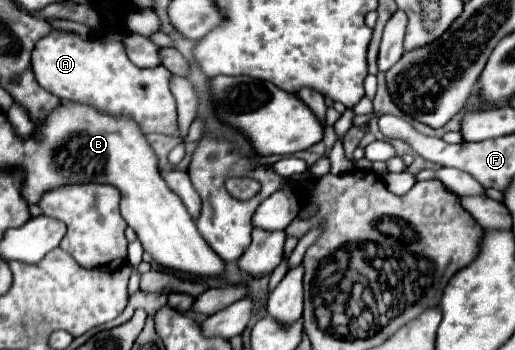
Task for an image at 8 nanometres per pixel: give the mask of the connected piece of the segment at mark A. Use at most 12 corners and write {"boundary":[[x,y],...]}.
{"boundary":[[51,32],[37,82],[179,136],[167,68],[137,68],[117,42]]}

